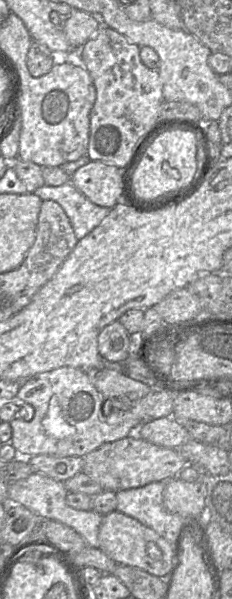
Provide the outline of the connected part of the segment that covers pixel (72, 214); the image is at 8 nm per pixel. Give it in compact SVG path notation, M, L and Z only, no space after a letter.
M71 182L61 186L44 185L33 193L42 200L53 200L63 208L78 241L96 228L111 211L92 203Z

